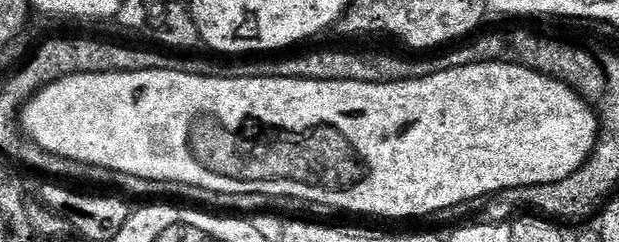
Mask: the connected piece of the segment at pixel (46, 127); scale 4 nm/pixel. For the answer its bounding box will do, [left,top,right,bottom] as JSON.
[18,62,600,218]

